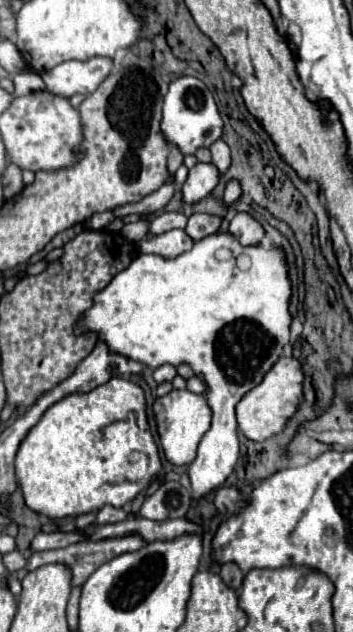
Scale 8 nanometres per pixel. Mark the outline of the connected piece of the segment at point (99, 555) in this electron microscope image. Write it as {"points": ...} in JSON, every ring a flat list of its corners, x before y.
{"points":[[127,535,119,539,103,539,103,541,79,541,65,549,53,549,53,551,41,551,33,553,27,559,27,571,35,571,41,565,47,563,61,563,71,569,71,587,79,587,85,583,85,579,103,563,111,561,113,557,137,551,145,545,145,541,137,535]]}

